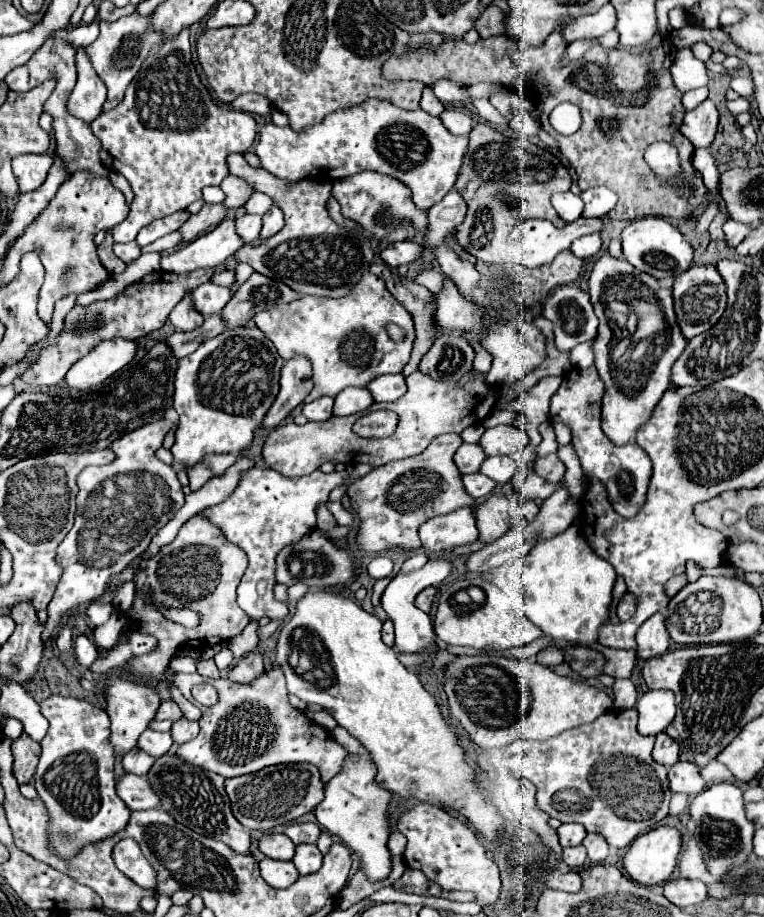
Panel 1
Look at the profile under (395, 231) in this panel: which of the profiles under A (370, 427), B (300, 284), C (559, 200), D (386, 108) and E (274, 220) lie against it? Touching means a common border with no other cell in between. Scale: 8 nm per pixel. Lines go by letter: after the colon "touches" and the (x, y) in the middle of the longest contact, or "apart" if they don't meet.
A: apart
B: touches (365, 230)
C: apart
D: touches (388, 176)
E: apart

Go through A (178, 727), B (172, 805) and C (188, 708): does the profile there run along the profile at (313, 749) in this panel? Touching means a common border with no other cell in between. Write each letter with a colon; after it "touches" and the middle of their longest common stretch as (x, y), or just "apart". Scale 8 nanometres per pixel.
A: touches (191, 738)
B: touches (196, 765)
C: touches (199, 709)

